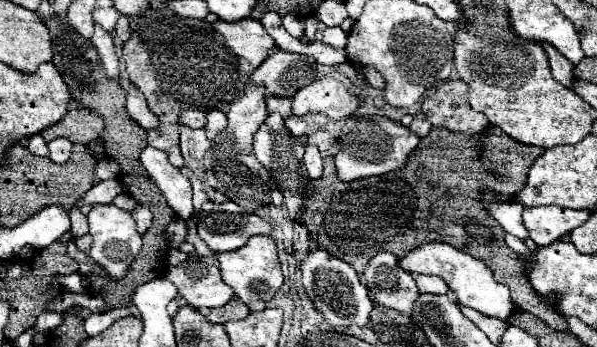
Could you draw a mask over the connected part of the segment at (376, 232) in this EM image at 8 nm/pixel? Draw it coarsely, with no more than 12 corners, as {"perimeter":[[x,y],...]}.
{"perimeter":[[432,128],[404,168],[312,180],[310,238],[358,274],[446,242],[568,330],[482,192],[514,202],[544,150]]}

